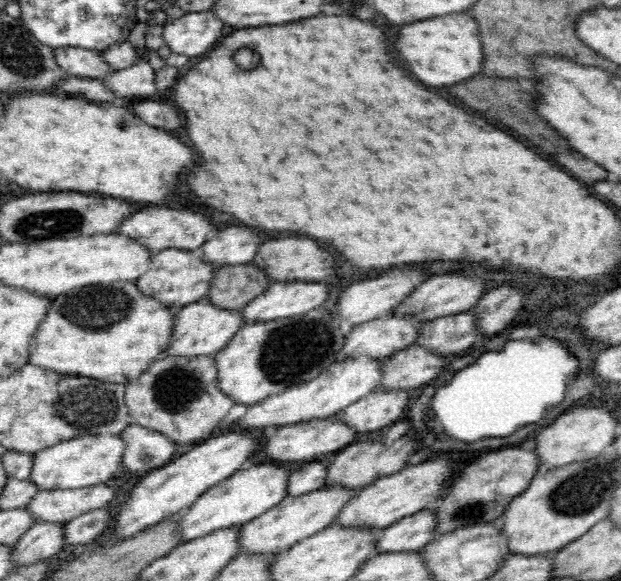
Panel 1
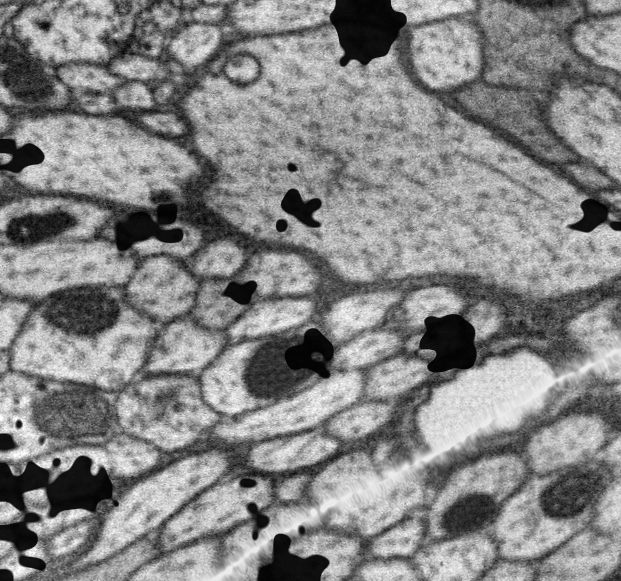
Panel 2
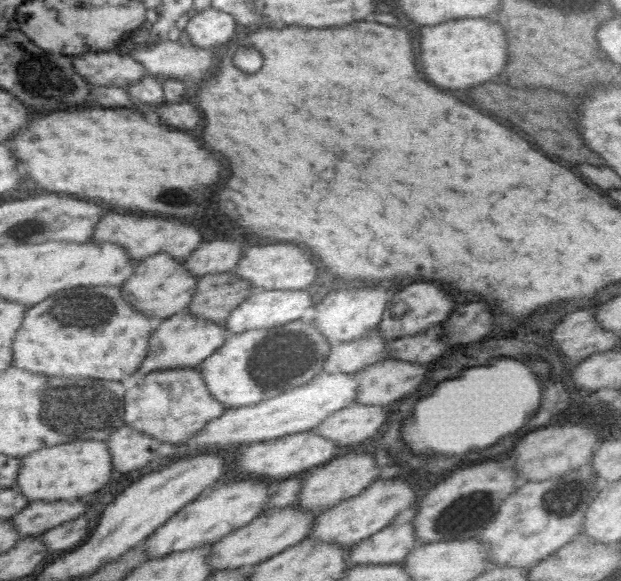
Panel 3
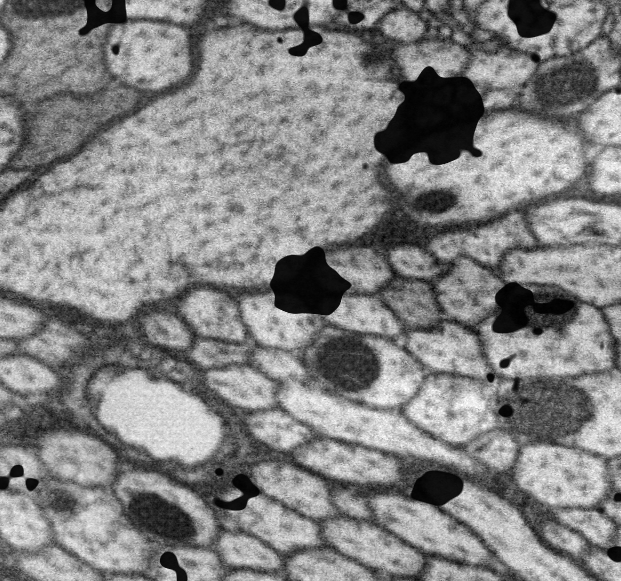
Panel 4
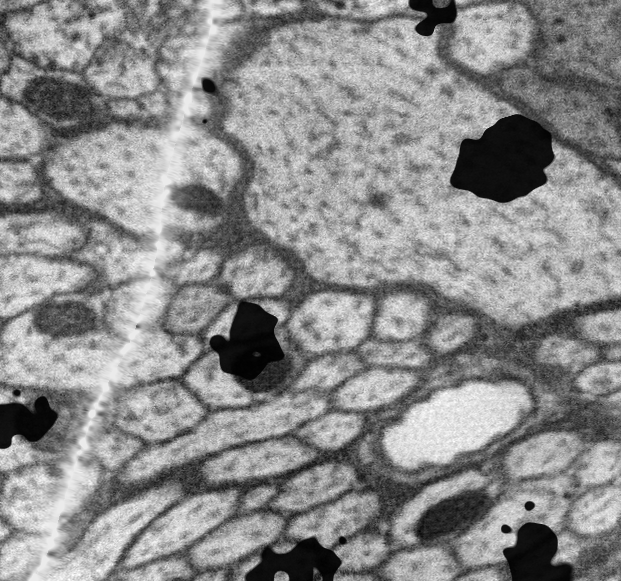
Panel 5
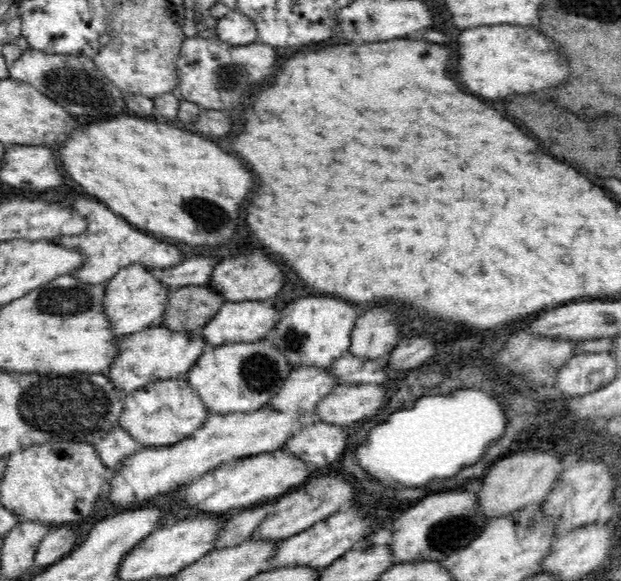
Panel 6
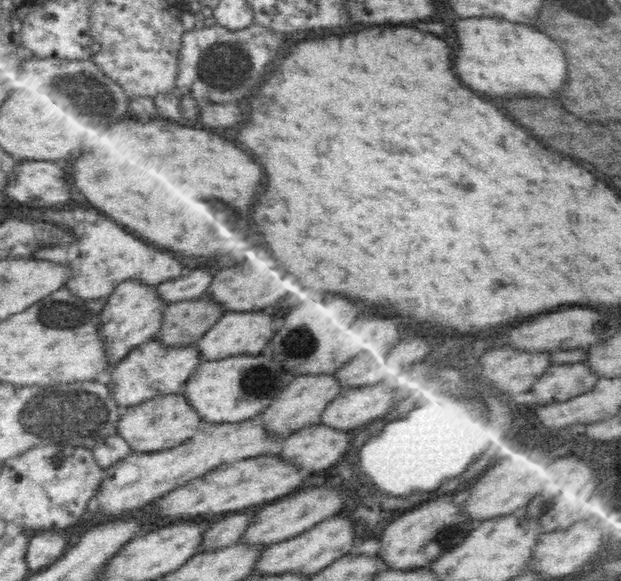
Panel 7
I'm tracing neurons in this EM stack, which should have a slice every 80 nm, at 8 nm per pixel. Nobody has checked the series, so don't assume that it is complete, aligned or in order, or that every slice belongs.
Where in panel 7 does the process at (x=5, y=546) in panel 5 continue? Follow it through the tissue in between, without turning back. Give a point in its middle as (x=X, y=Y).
(x=9, y=571)

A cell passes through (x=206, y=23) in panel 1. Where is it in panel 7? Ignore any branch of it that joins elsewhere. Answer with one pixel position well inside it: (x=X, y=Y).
(x=234, y=11)

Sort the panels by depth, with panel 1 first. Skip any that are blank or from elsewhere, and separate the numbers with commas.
1, 2, 3, 4, 5, 6, 7

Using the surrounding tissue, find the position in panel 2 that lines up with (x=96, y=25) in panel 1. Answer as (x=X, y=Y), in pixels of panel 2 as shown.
(x=89, y=38)

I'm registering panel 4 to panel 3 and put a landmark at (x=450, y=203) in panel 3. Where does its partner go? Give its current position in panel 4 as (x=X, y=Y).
(x=170, y=203)

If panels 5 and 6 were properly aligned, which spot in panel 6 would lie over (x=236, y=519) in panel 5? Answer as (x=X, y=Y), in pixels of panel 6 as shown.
(x=234, y=542)

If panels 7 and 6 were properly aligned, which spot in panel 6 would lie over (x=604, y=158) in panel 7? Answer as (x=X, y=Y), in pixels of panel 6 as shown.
(x=607, y=163)

